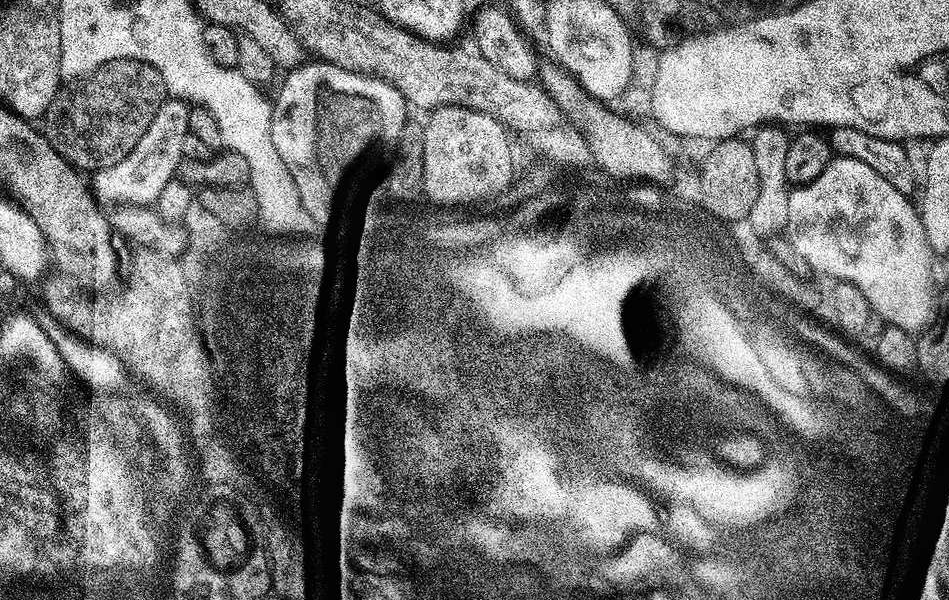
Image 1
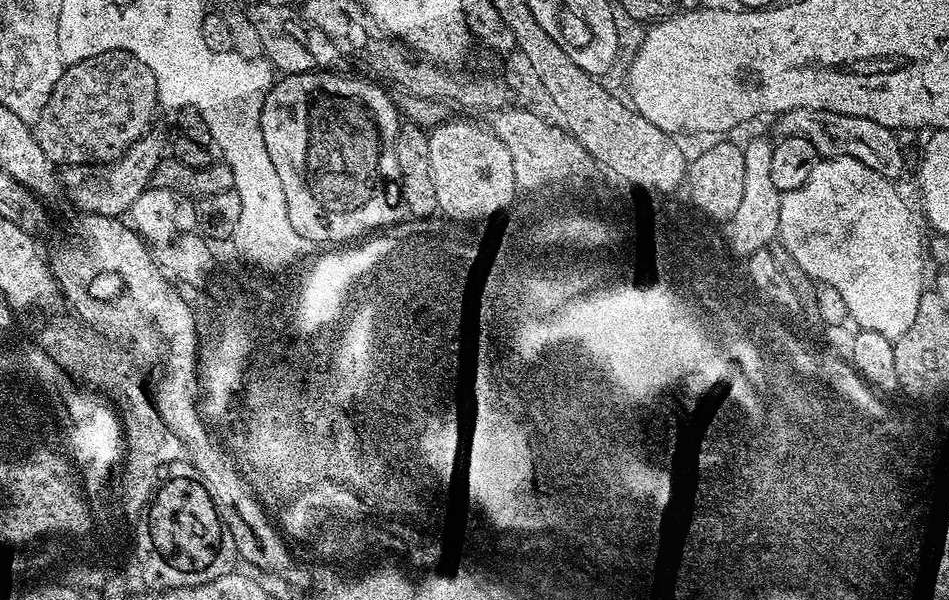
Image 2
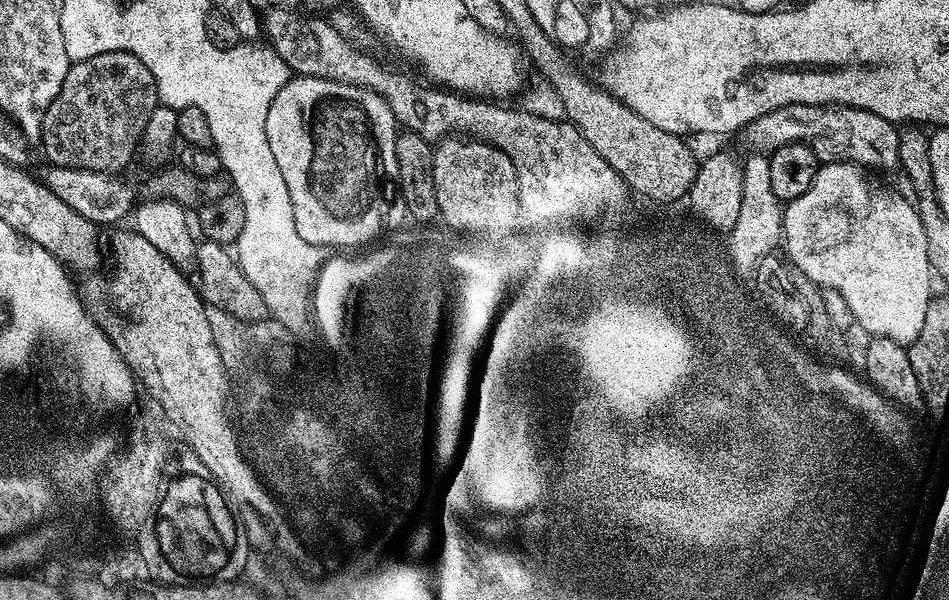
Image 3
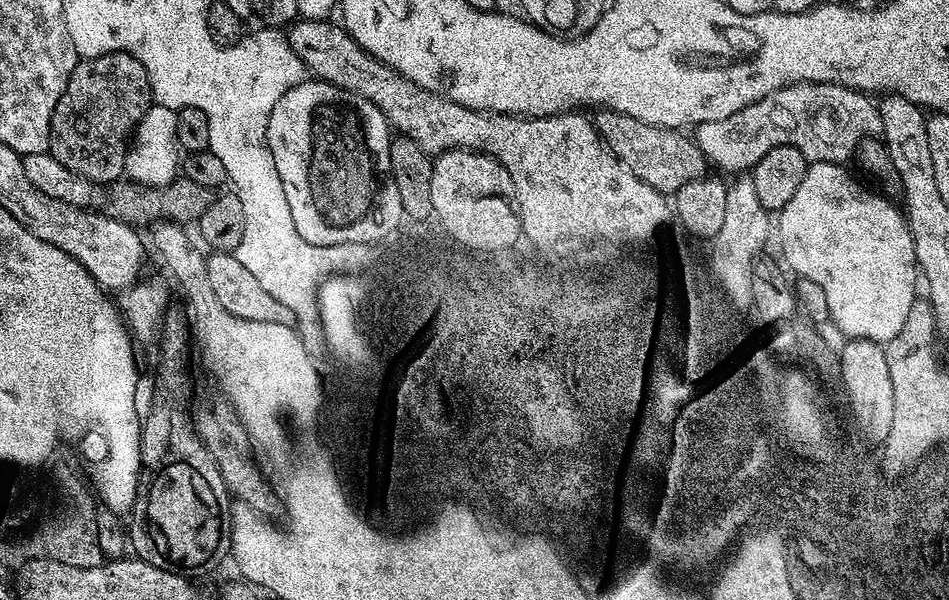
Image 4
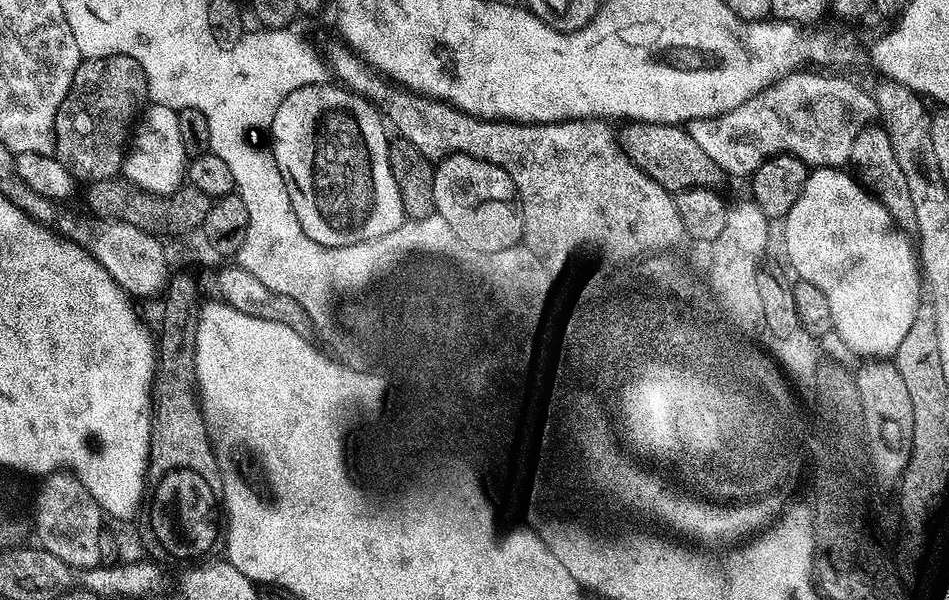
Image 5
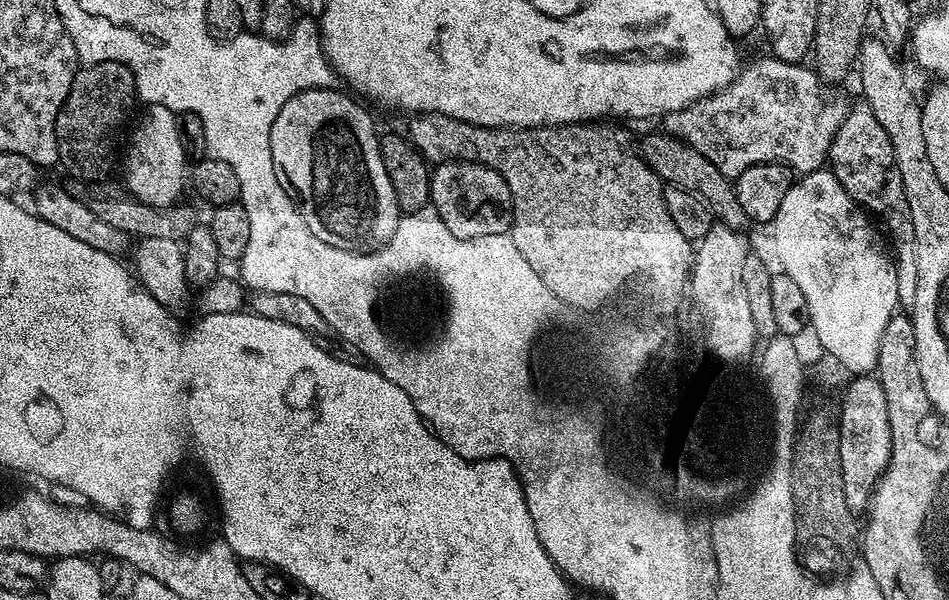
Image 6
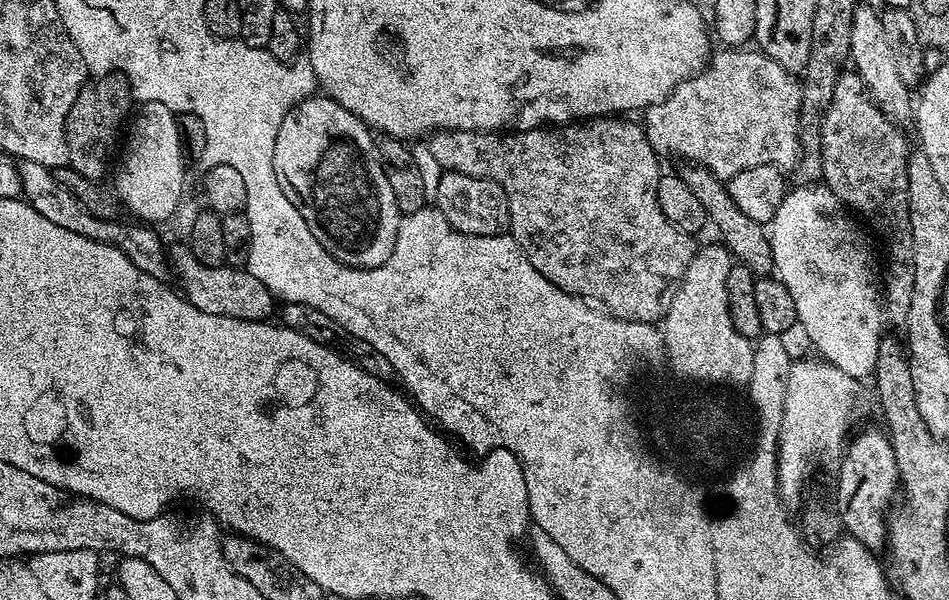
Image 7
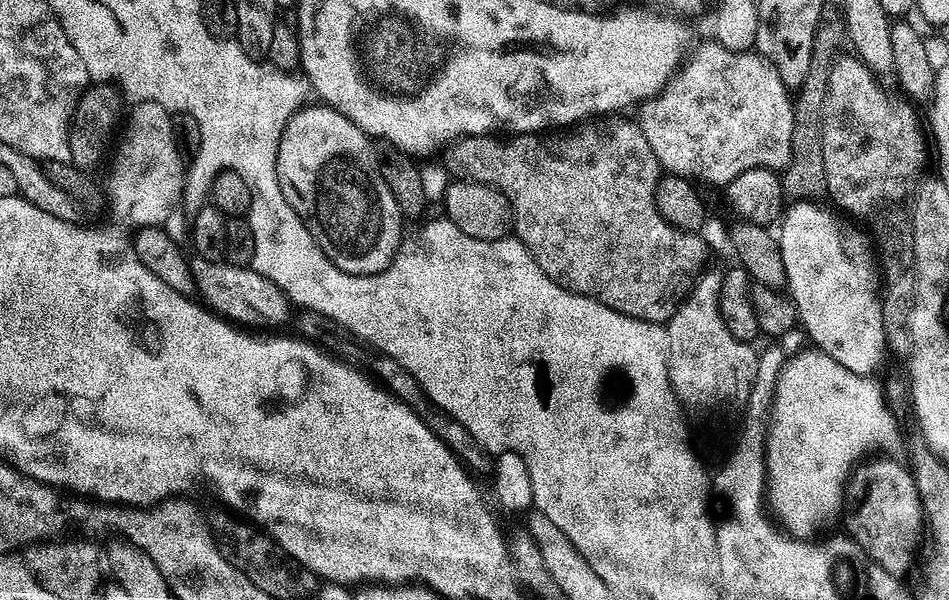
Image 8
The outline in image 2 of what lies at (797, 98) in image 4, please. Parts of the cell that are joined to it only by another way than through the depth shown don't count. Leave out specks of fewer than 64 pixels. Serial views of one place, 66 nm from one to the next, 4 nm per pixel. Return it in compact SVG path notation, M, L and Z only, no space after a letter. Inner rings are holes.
M799 108L789 112L779 113L776 124L780 136L805 136L814 142L817 157L831 158L845 156L854 158L875 172L884 173L890 181L899 181L899 176L904 172L904 152L900 149L900 140L895 131L886 126L878 126L878 122L870 122L865 116L851 116L827 112L821 108Z

